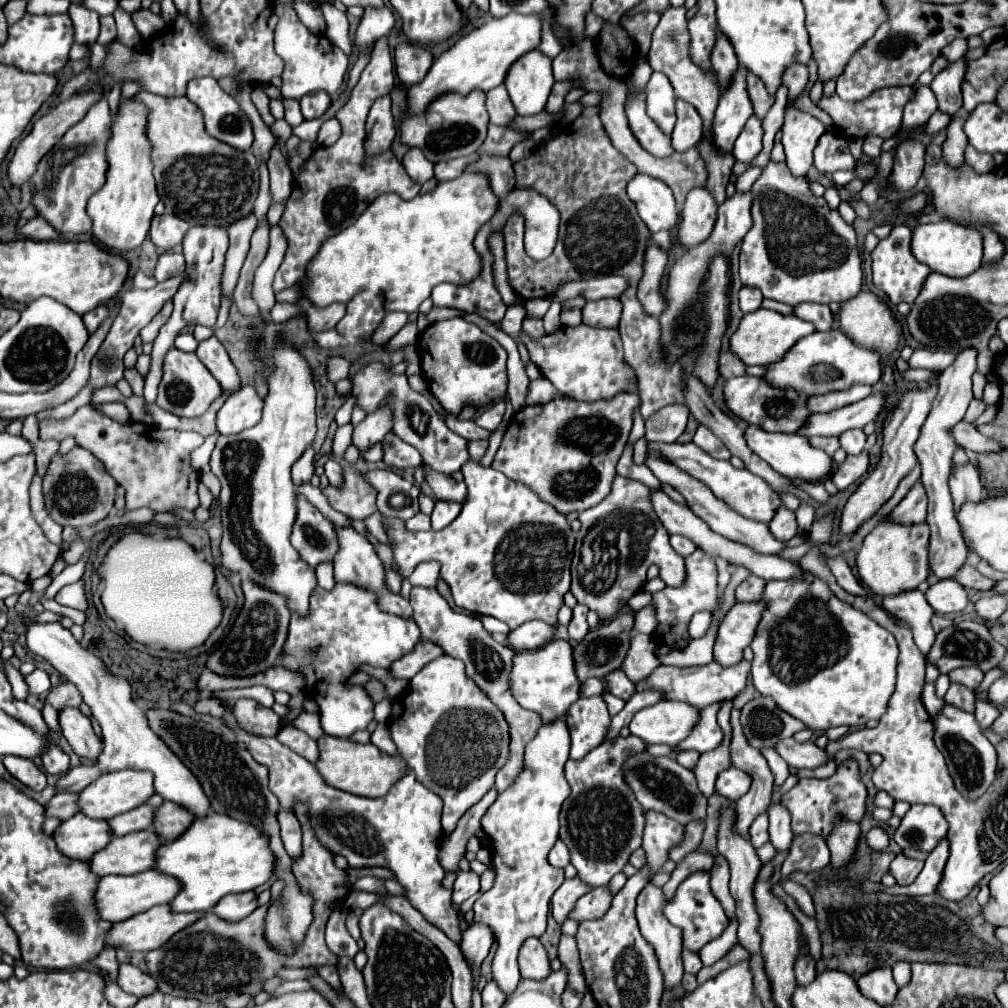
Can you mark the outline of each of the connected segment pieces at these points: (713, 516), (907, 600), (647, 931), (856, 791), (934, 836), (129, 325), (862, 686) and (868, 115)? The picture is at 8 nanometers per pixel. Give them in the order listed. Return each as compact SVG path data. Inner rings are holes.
M648 452L648 454L646 454L646 466L654 472L654 476L656 476L658 480L672 484L672 486L686 498L688 508L690 508L698 518L702 518L702 520L712 528L712 532L720 532L720 536L728 536L728 540L734 540L734 542L738 540L740 544L750 546L750 548L752 548L754 552L758 552L758 554L778 554L778 552L784 548L784 542L776 540L776 538L770 534L770 530L768 530L766 524L760 524L760 522L756 522L756 520L748 520L748 518L740 516L740 514L734 512L732 508L728 508L728 504L724 504L722 500L718 500L706 484L702 484L700 480L694 480L694 478L688 476L686 472L680 472L680 468L672 466L670 462L662 460L660 456Z
M918 590L902 592L900 596L886 596L882 600L882 606L898 620L906 622L914 634L916 646L924 652L934 644L936 632L930 626L930 618L934 614L932 606L926 602L924 594Z
M650 880L646 884L646 888L640 892L638 896L638 906L636 906L636 918L638 918L638 926L642 936L654 946L660 968L664 972L664 986L666 988L674 988L680 984L682 974L684 974L684 966L682 966L682 930L672 926L666 916L664 916L664 906L668 904L668 898L664 896L660 886L654 886Z
M848 758L838 764L836 772L830 778L824 778L824 780L800 778L796 782L796 786L782 796L780 804L790 812L792 832L796 836L810 832L810 834L818 834L822 838L828 838L828 834L832 832L834 822L838 818L858 822L858 824L862 822L864 812L866 812L866 798L868 798L868 790L864 786L864 782L860 780L858 762Z
M914 804L902 818L894 840L902 850L918 848L924 852L932 852L936 844L946 836L946 832L948 824L936 806Z
M184 274L174 276L174 278L168 278L168 280L164 280L164 282L158 282L158 284L156 284L154 288L150 288L150 290L138 290L138 288L134 288L134 290L126 290L126 292L120 294L120 310L118 310L118 314L116 314L116 318L114 318L114 322L112 322L112 326L110 326L110 332L108 332L108 336L106 336L106 340L102 342L98 354L92 358L92 376L90 376L88 386L84 386L84 388L82 388L72 400L68 400L66 404L54 408L54 410L48 414L48 418L68 418L68 416L72 416L72 412L76 412L76 408L80 408L80 406L84 406L84 404L88 404L88 402L92 400L94 388L102 388L102 386L106 386L106 384L116 384L116 382L122 378L122 372L124 372L122 358L124 358L124 354L134 346L134 338L138 336L138 332L140 332L146 324L150 324L150 320L162 310L162 306L164 306L168 300L174 298L174 294L176 294L176 290L180 288L182 282L184 282Z
M804 570L802 580L770 580L766 582L764 588L764 612L762 612L762 620L756 628L754 640L752 640L752 650L754 650L754 660L752 660L752 686L762 694L762 696L770 696L780 710L788 712L790 716L802 720L810 730L828 730L834 726L864 726L868 720L878 720L884 712L886 712L886 704L894 692L894 682L896 682L896 658L898 658L898 644L894 640L894 636L882 628L880 624L876 624L872 618L868 618L864 612L856 610L854 606L838 600L834 596L834 592L828 588L828 584L820 578L816 578L814 574Z
M896 86L896 88L880 88L860 102L840 100L838 94L822 96L816 106L822 108L824 112L828 112L834 120L834 126L838 130L842 130L842 134L848 136L848 138L864 138L864 136L870 136L870 134L880 136L880 138L892 138L900 128L902 110L912 100L912 96L914 96L912 86Z

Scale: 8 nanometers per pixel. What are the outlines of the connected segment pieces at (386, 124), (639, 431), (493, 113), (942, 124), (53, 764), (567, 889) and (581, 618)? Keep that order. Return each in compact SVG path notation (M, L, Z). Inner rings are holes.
M378 98L368 114L366 122L366 152L368 154L378 154L390 148L392 140L396 136L394 128L394 118L390 112L390 98Z
M636 410L634 412L634 426L632 426L632 432L630 432L630 446L634 446L640 438L644 438L644 420L640 416L640 412Z
M504 84L486 92L486 110L490 114L492 124L508 128L508 120L512 120L512 116L516 116L516 112L514 112L514 106L510 102L510 96L508 96Z
M937 110L928 120L926 128L946 128L949 124L951 117L948 114Z
M52 744L52 748L42 756L42 762L44 762L44 770L56 776L62 776L70 768L70 758L56 744Z
M580 878L564 880L564 884L552 896L552 916L554 916L554 920L558 924L562 924L568 918L568 914L574 910L576 900L580 896L584 896L586 892L590 892L590 886L584 884Z
M582 604L574 606L574 616L572 616L570 624L568 624L568 634L570 634L572 640L582 640L582 636L588 632L586 614L588 614L586 606L582 606Z

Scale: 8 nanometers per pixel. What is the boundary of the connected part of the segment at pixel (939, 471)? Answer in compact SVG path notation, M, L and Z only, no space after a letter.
M962 350L954 364L940 372L938 378L938 394L932 402L932 410L926 422L920 428L920 436L914 444L914 452L918 456L922 468L922 484L928 494L928 526L930 526L930 544L928 544L928 564L938 580L954 578L954 574L966 564L968 548L964 540L960 540L960 526L954 518L952 496L948 490L948 476L952 470L952 454L956 450L956 442L952 438L952 428L964 418L968 404L972 402L972 374L976 372L976 350Z

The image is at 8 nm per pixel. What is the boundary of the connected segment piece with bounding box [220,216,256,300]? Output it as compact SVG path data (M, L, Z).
M248 216L248 220L236 220L230 228L230 248L226 252L226 262L224 262L224 272L222 272L222 296L232 300L240 268L246 260L248 248L250 248L250 236L256 228L256 216Z

